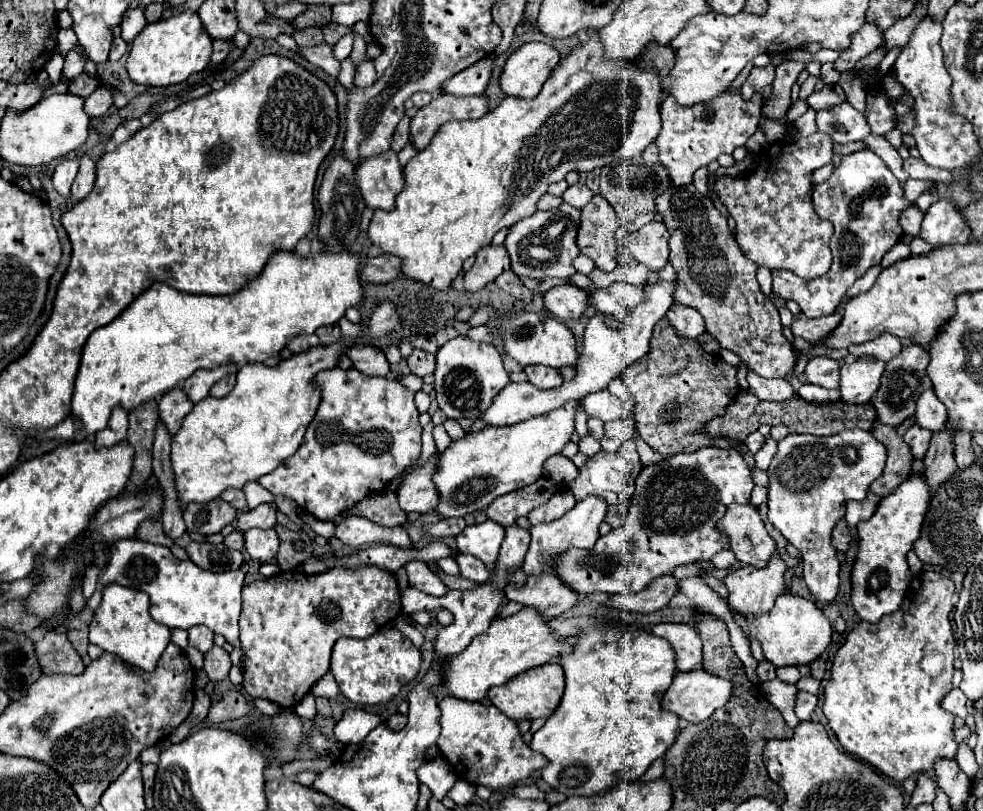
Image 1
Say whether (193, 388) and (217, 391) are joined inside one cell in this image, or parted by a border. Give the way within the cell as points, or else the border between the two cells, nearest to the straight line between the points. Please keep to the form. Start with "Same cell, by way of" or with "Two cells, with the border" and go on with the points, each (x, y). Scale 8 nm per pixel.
Two cells, with the border (209, 394), (210, 389), (220, 379), (223, 379), (228, 375), (236, 373)

